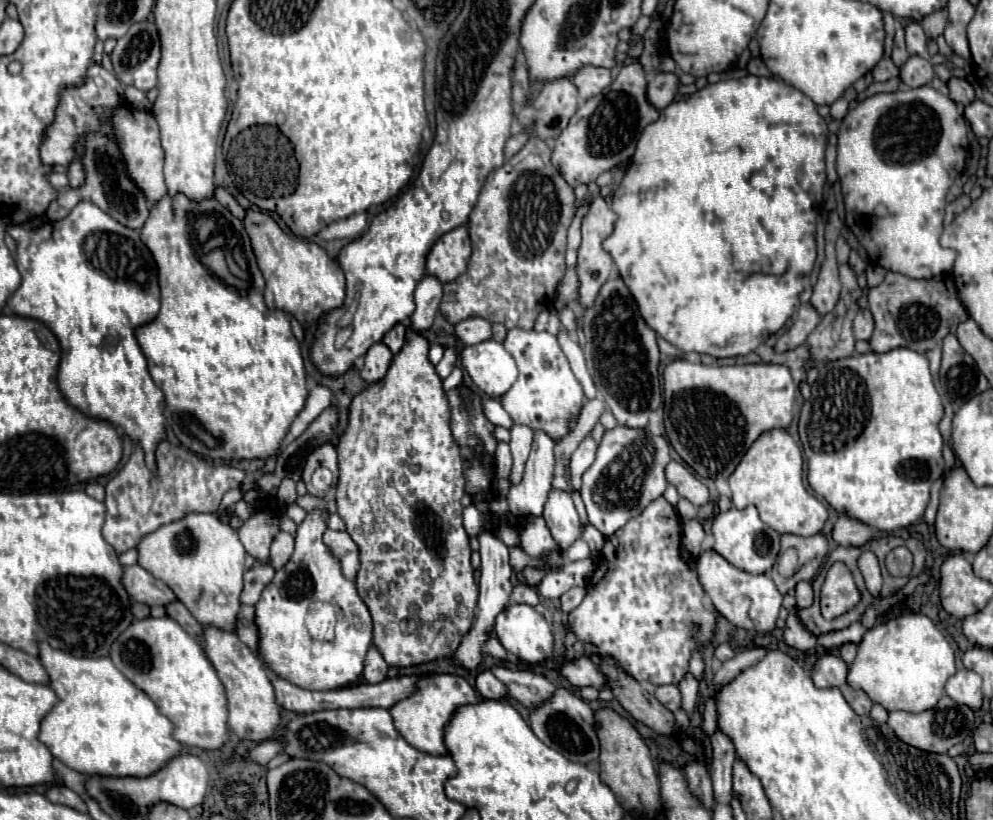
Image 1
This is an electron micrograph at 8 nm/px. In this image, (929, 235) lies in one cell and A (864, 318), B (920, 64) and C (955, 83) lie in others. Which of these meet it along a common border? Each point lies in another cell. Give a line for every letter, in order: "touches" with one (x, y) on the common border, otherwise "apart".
A: apart
B: touches (917, 86)
C: touches (953, 100)

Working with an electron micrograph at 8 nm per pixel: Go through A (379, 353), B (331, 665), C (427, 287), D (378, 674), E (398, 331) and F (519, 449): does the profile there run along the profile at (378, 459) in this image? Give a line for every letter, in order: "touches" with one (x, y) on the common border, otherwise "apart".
A: touches (385, 374)
B: touches (368, 610)
C: touches (412, 329)
D: touches (381, 655)
E: touches (404, 340)
F: apart

